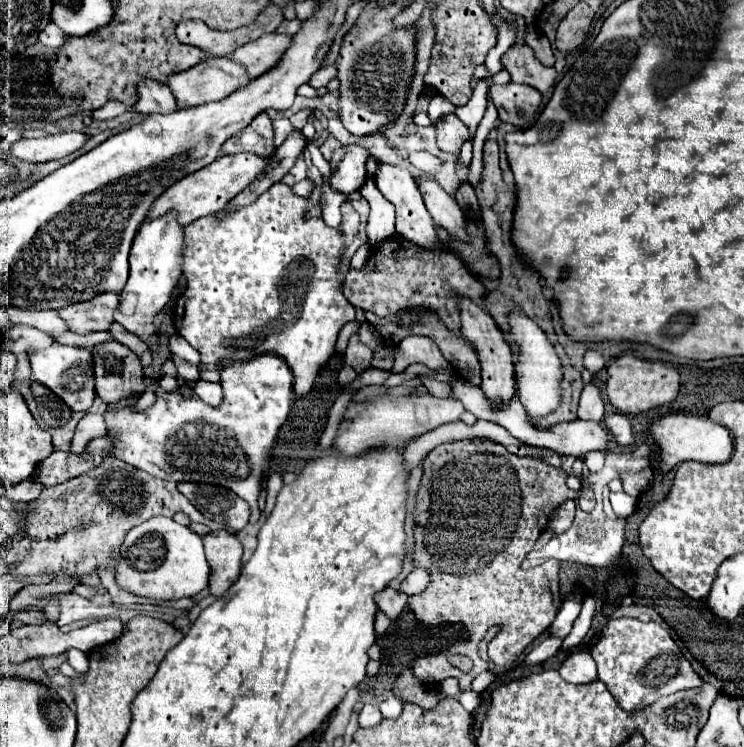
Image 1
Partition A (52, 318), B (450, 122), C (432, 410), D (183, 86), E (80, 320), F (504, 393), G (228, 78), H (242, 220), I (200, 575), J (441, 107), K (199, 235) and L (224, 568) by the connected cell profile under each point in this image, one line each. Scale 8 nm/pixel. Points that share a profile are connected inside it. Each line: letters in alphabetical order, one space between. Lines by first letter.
A
B
C
D G
E
F
H K
I
J
L

